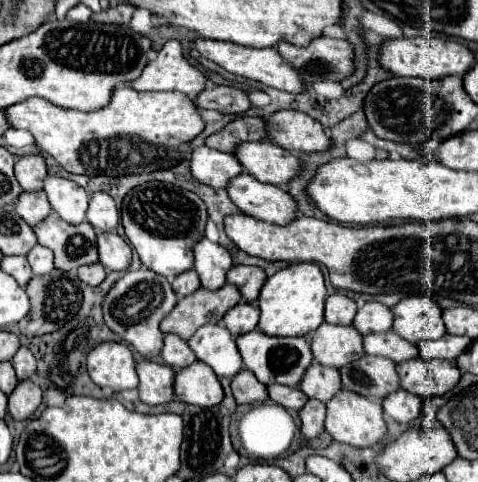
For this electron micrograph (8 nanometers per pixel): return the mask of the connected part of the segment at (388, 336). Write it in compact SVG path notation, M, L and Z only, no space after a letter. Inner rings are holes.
M393 330L381 332L381 334L369 334L369 336L363 338L363 344L365 344L365 352L367 354L389 358L395 364L401 364L405 360L411 360L411 358L419 356L417 346L411 344L411 342L405 342Z

